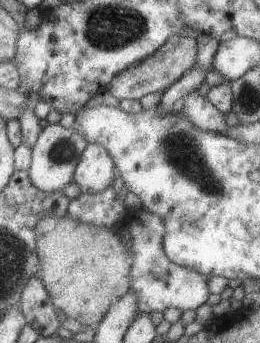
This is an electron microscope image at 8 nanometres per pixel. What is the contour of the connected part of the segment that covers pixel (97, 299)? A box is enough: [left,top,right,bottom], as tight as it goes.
[34,213,133,327]

